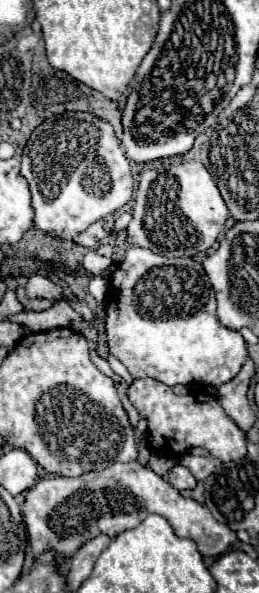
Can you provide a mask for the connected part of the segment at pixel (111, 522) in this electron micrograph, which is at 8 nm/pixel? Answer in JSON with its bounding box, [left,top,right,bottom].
[21,461,237,565]

